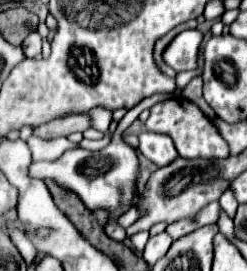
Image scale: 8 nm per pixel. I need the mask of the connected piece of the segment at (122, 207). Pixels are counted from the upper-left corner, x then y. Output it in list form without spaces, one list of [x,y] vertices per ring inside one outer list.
[[[113,138],[109,146],[99,152],[73,148],[67,150],[55,162],[33,162],[29,166],[29,176],[39,180],[53,180],[65,192],[77,194],[89,210],[105,208],[111,212],[113,218],[117,218],[127,210],[127,204],[133,198],[137,170],[139,170],[139,160],[135,154],[135,162],[133,162],[133,148],[125,144],[121,138]]]

